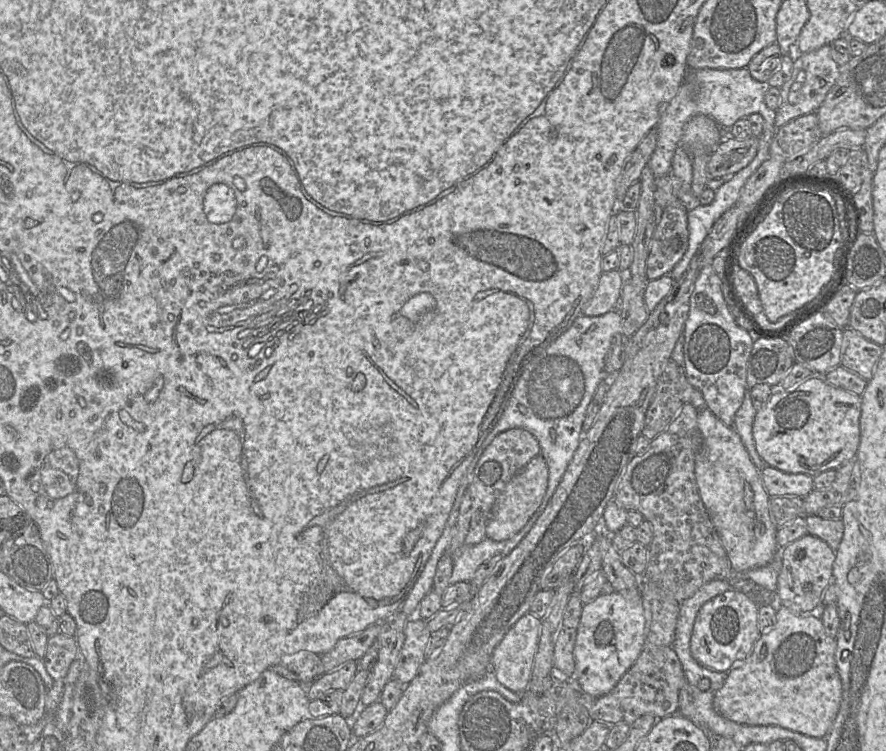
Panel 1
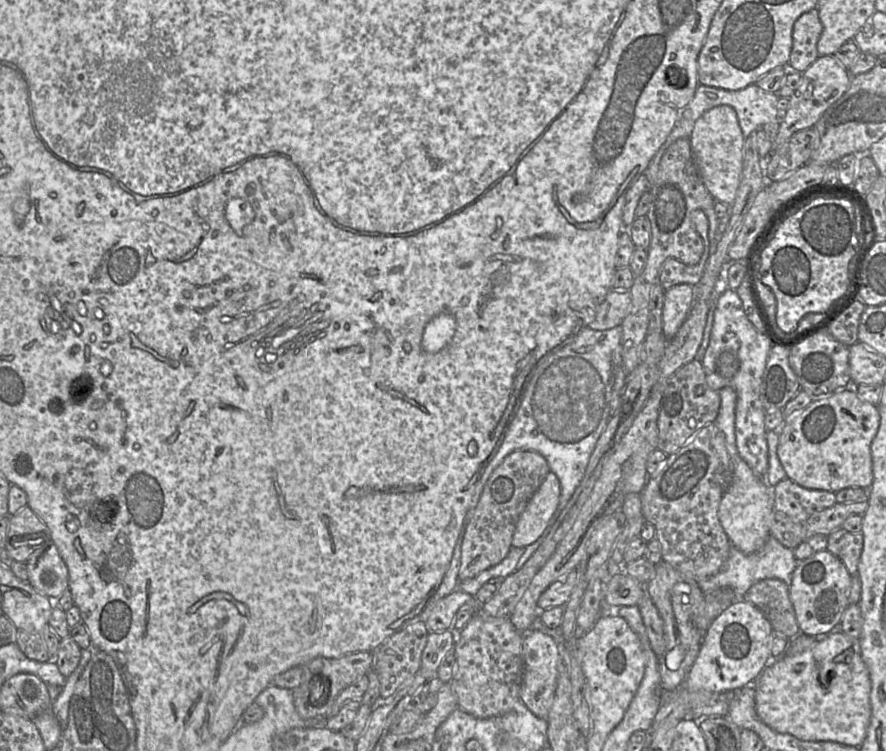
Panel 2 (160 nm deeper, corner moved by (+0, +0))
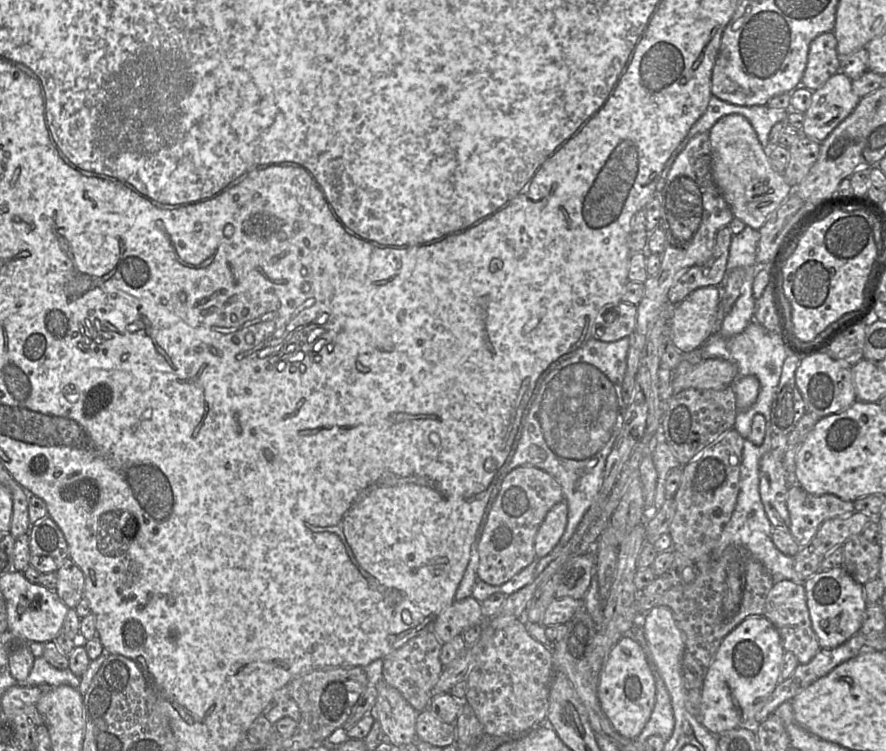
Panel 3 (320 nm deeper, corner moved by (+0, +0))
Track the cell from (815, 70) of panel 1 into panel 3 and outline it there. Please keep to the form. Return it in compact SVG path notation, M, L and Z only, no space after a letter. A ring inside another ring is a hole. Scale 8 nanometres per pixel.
M841 71L832 75L820 89L811 92L811 105L804 112L801 134L820 144L853 112L860 98L852 89L852 80Z

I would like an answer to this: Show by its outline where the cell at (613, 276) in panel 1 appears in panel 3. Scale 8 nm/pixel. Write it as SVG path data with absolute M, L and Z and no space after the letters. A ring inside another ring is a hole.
M625 301L605 305L599 312L593 337L603 342L629 338L637 324L637 306Z

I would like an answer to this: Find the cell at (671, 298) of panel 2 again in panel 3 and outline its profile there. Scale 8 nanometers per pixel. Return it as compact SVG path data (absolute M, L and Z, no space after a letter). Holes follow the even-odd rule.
M707 286L694 290L681 303L673 306L671 319L672 341L679 351L690 353L700 348L713 334L720 300L721 287Z

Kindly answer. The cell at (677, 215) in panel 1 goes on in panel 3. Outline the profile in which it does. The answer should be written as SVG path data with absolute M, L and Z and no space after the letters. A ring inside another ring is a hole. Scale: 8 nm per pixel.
M728 227L718 230L710 259L703 264L689 267L679 274L668 293L668 301L672 305L681 303L698 288L721 286L727 272L732 237L733 234Z

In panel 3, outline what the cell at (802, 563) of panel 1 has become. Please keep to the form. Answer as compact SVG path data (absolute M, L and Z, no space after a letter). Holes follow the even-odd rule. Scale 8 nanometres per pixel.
M843 566L814 574L804 581L803 586L806 592L812 627L821 648L836 648L853 635L860 633L867 607L864 588Z

